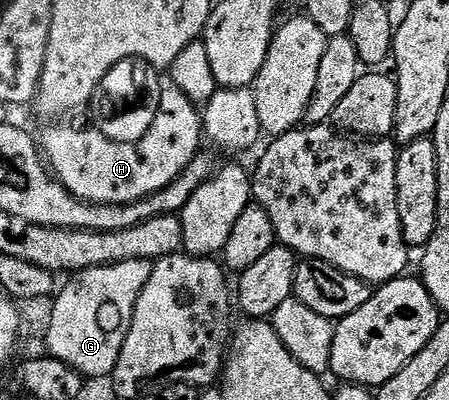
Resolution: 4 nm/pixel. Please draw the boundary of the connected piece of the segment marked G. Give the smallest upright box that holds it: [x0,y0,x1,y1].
[45,259,153,380]

